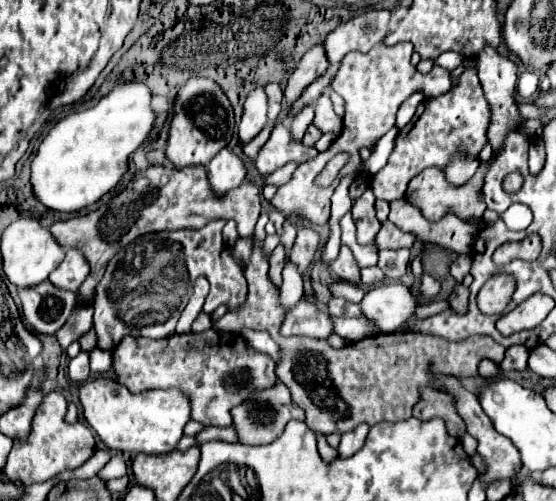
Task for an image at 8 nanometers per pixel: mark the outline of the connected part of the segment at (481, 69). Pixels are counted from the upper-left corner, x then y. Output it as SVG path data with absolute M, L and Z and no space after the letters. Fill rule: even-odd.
M484 46L484 50L478 54L476 70L478 70L482 90L486 94L490 110L492 110L492 122L488 126L488 140L496 152L502 146L504 136L514 128L514 124L524 120L516 108L516 102L514 102L514 88L516 88L516 80L518 80L518 74L516 74L518 70L516 70L516 64L512 60L502 58L492 46Z

